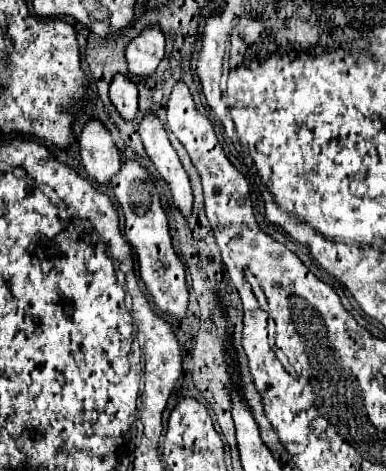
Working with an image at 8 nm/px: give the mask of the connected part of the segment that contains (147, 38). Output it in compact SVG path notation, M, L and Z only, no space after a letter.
M158 28L144 30L126 48L128 72L136 78L150 78L164 58L164 34Z

